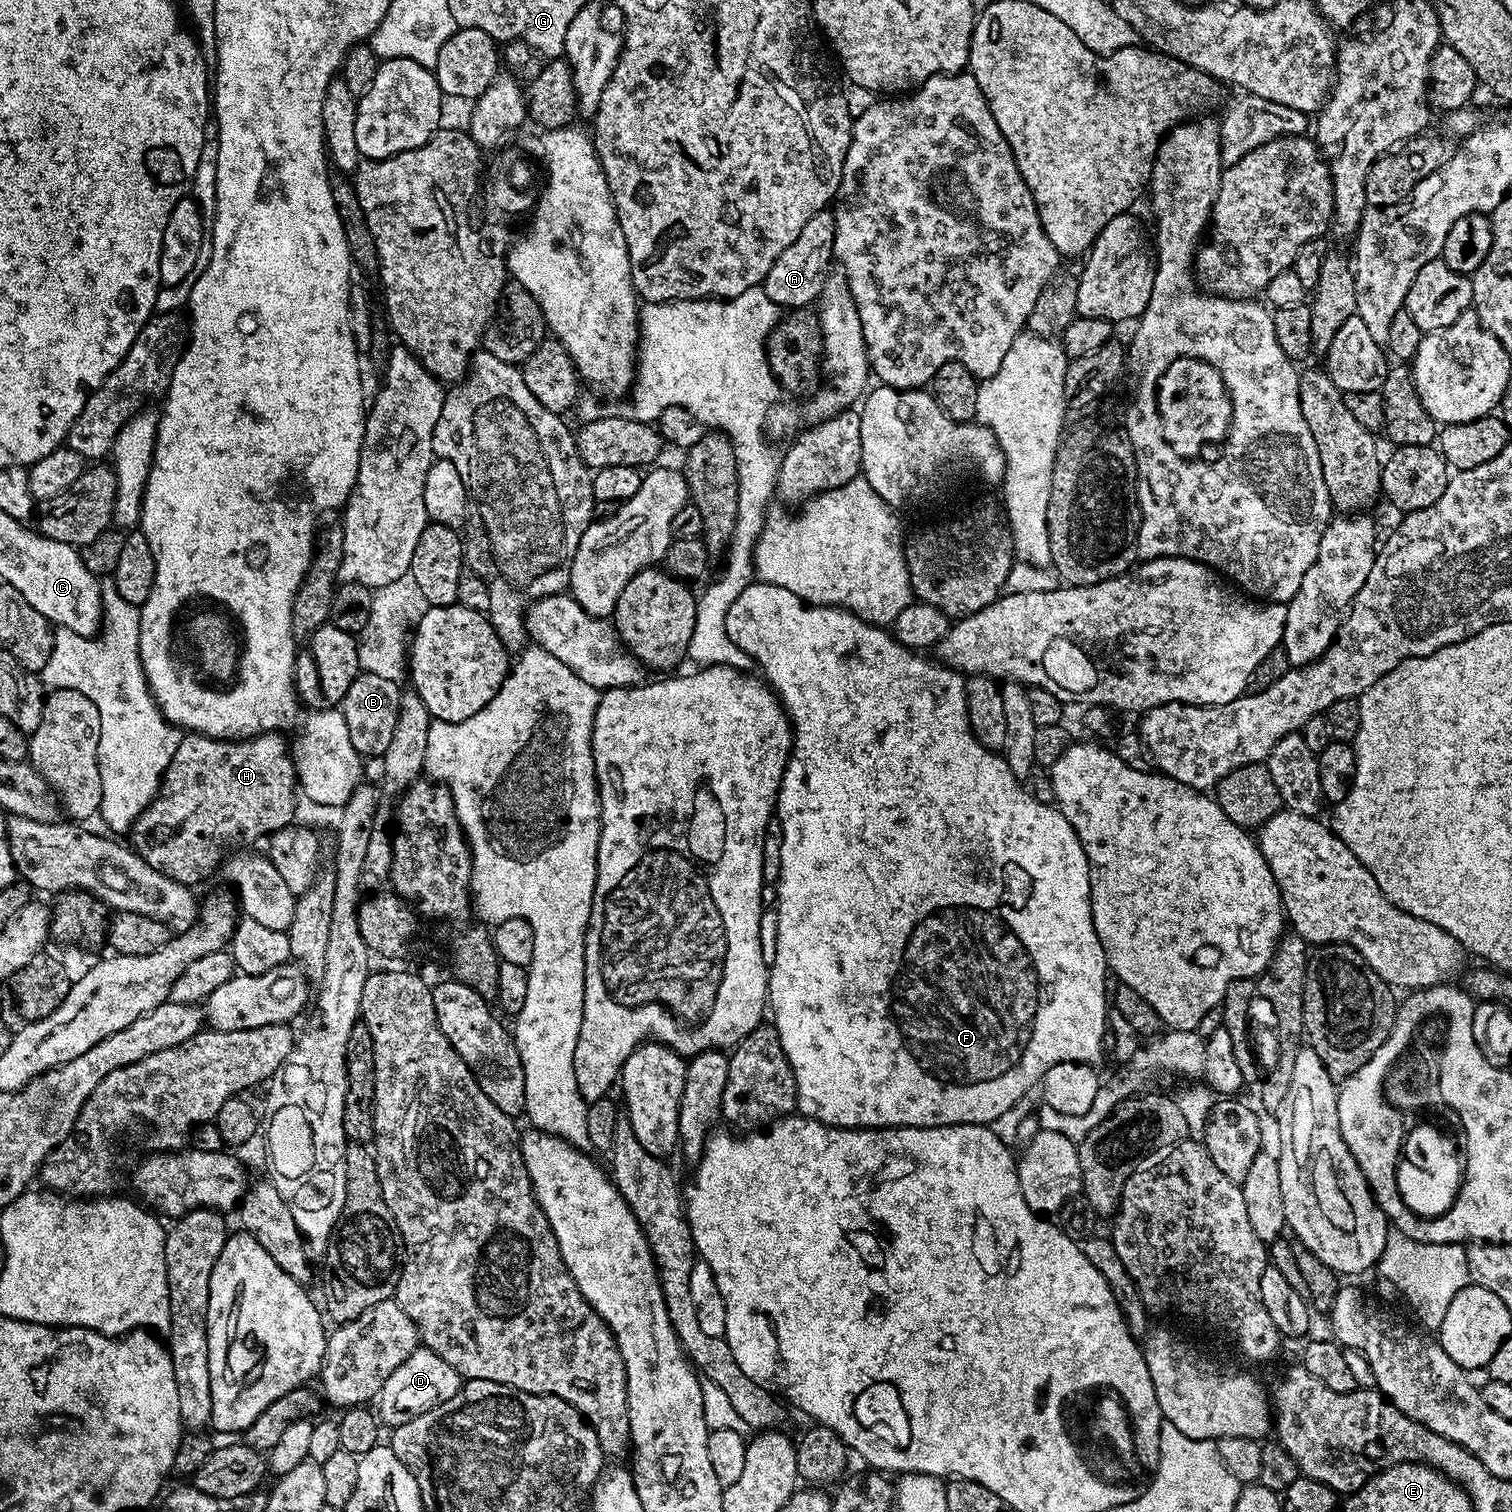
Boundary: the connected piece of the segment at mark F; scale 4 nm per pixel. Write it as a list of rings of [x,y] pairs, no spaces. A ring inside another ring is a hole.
[[[753,582],[734,598],[734,606],[726,614],[726,633],[752,659],[757,669],[761,668],[763,679],[767,681],[773,692],[788,713],[792,721],[792,755],[780,783],[780,791],[776,793],[775,819],[780,822],[782,830],[782,866],[780,879],[776,881],[776,942],[770,952],[770,967],[768,969],[768,1004],[770,1016],[778,1030],[778,1038],[782,1042],[782,1050],[794,1070],[796,1083],[796,1112],[809,1116],[811,1120],[821,1120],[829,1128],[937,1128],[943,1124],[983,1124],[991,1125],[1010,1106],[1021,1103],[1024,1095],[1032,1087],[1039,1085],[1050,1066],[1062,1062],[1095,1065],[1095,1060],[1106,1052],[1106,1025],[1110,1011],[1110,988],[1104,985],[1110,980],[1110,969],[1104,958],[1102,942],[1094,930],[1092,921],[1092,895],[1090,894],[1090,866],[1086,858],[1086,850],[1082,850],[1082,842],[1078,842],[1078,834],[1070,822],[1060,812],[1060,809],[1038,802],[1032,793],[1022,783],[1021,777],[1011,773],[1010,766],[1003,755],[993,749],[982,746],[972,733],[968,721],[966,706],[965,677],[947,668],[945,664],[917,654],[913,649],[897,642],[891,631],[883,627],[868,624],[858,619],[852,612],[843,608],[826,608],[809,606],[798,594],[790,594],[790,590],[782,590],[782,586]]]

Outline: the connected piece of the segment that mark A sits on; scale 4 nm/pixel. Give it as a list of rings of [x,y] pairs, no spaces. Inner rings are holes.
[[[828,210],[814,214],[814,218],[810,218],[810,222],[802,226],[798,238],[794,238],[794,242],[790,242],[790,246],[786,246],[782,254],[778,254],[774,266],[770,266],[765,274],[762,287],[766,298],[770,298],[770,302],[779,304],[784,310],[815,305],[820,293],[824,291],[824,282],[830,272],[828,263],[831,265],[834,260],[832,247],[835,237],[835,215]]]

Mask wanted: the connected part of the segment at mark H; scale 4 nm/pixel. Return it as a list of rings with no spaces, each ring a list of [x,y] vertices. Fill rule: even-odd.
[[[261,732],[258,736],[250,736],[247,740],[215,740],[209,736],[201,736],[199,734],[188,734],[183,737],[178,746],[178,750],[174,750],[174,758],[170,762],[170,766],[166,766],[164,771],[164,779],[160,781],[160,791],[157,792],[156,798],[148,803],[148,808],[142,810],[142,814],[132,823],[130,829],[131,847],[140,855],[147,864],[154,866],[154,870],[158,870],[162,874],[166,874],[171,880],[176,880],[180,884],[196,886],[199,880],[204,880],[212,871],[221,867],[222,861],[225,859],[226,851],[224,847],[227,844],[240,844],[244,846],[252,846],[256,839],[267,837],[273,832],[289,827],[293,823],[292,820],[296,816],[296,796],[298,800],[298,781],[296,778],[296,763],[292,760],[289,741],[283,740],[280,732]]]

